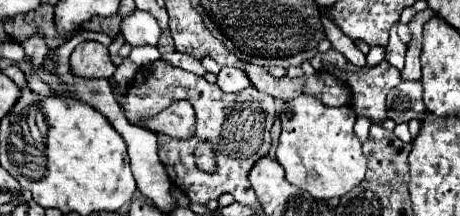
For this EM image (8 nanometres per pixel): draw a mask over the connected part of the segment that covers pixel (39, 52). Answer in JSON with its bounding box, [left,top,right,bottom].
[21,33,47,69]

